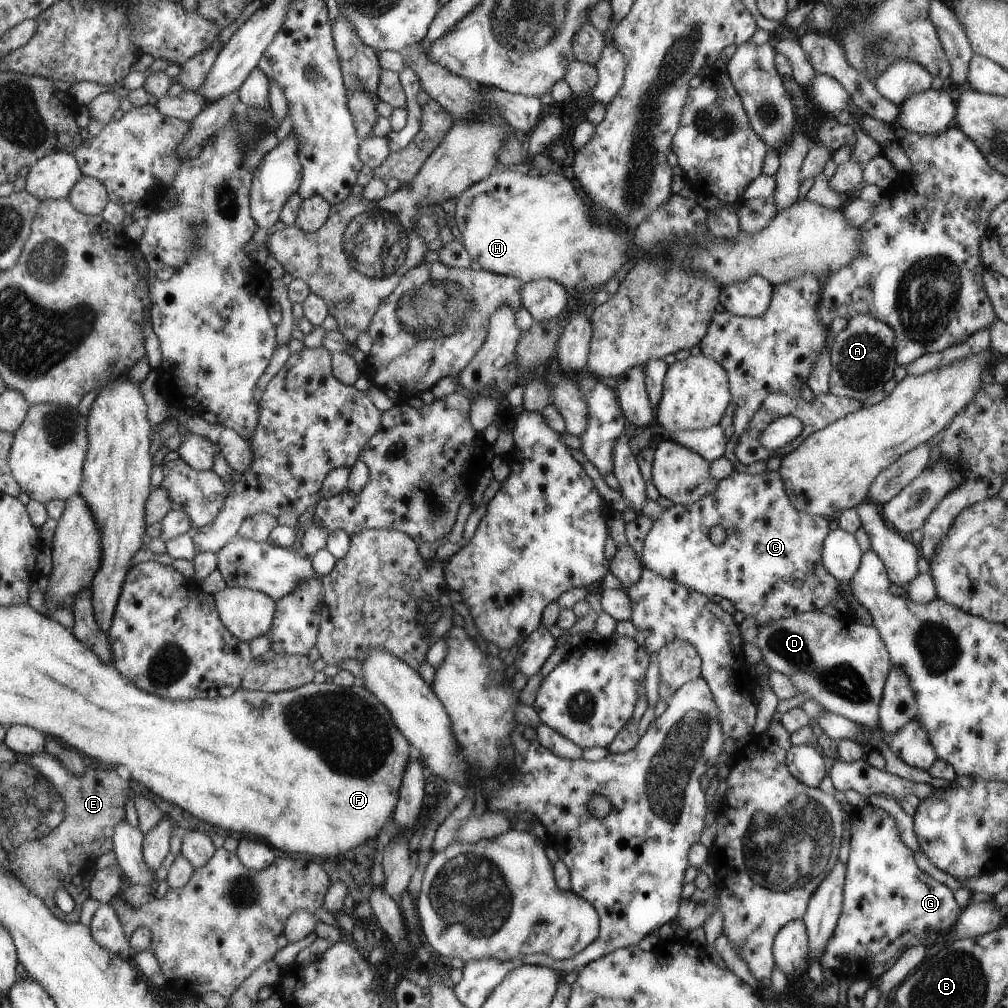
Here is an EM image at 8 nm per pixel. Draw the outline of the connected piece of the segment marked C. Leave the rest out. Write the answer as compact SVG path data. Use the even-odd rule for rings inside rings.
M766 470L757 475L732 471L718 482L715 492L703 496L696 503L687 506L665 503L664 509L652 523L643 540L639 557L642 567L664 580L681 584L708 598L715 595L729 600L735 611L743 613L744 618L755 618L757 628L771 620L787 618L797 612L819 611L835 598L851 594L848 584L839 584L821 564L822 542L827 536L827 519L797 510L788 500L777 471ZM711 526L721 526L727 534L719 546L715 546L707 536Z

